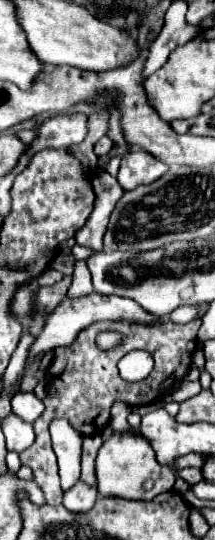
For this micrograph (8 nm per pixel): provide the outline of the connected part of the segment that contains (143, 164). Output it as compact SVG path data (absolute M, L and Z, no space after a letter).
M134 149L134 151L128 151L122 157L122 165L120 165L120 173L118 173L118 183L124 187L124 191L132 191L138 185L156 181L166 171L168 171L168 165L160 163L156 157L152 157L146 151Z

